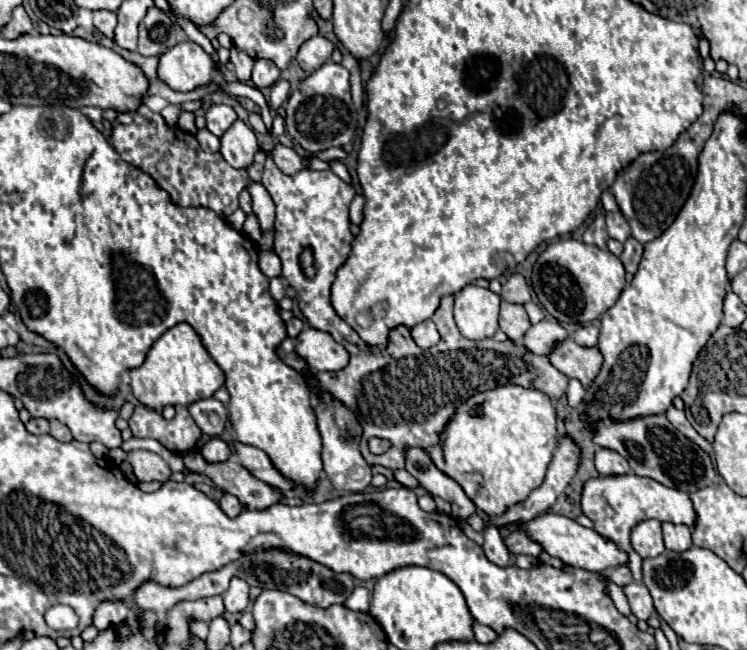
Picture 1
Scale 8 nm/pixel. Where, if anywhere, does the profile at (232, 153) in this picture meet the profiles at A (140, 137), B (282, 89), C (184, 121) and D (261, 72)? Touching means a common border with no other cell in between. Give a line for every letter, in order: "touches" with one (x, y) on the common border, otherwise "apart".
A: touches (229, 163)
B: apart
C: apart
D: apart

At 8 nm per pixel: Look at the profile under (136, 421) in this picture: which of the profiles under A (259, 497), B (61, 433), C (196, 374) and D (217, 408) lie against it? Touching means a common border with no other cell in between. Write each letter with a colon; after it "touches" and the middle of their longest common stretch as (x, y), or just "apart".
A: touches (187, 451)
B: apart
C: touches (150, 408)
D: touches (194, 420)

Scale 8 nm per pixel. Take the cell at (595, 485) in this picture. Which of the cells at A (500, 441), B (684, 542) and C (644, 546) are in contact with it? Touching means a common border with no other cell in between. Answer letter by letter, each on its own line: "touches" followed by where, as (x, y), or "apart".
A: apart
B: touches (677, 524)
C: touches (630, 532)

